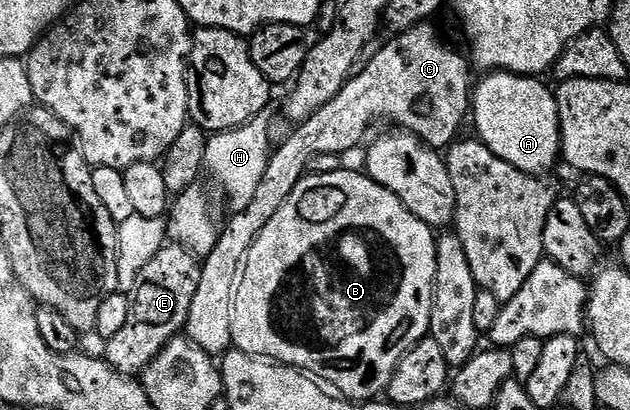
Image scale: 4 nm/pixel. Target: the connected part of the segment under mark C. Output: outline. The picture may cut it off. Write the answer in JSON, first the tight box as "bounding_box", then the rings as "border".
{"bounding_box":[183,22,473,357],"border":[[[432,22],[420,23],[411,29],[394,34],[393,40],[382,51],[368,56],[369,64],[367,64],[367,59],[364,66],[346,81],[343,89],[339,89],[339,93],[334,99],[327,101],[327,105],[323,105],[323,109],[319,109],[314,115],[304,119],[302,123],[296,124],[292,128],[293,132],[278,147],[276,144],[275,150],[267,161],[267,169],[263,172],[263,181],[259,181],[259,189],[255,189],[255,197],[251,197],[249,204],[236,212],[237,216],[226,227],[224,224],[223,230],[218,234],[215,249],[211,249],[211,253],[204,256],[201,263],[199,289],[195,293],[195,301],[191,301],[191,309],[183,331],[191,341],[195,341],[195,345],[203,348],[208,355],[221,357],[233,347],[231,317],[235,309],[237,286],[241,284],[241,272],[245,265],[245,259],[249,256],[251,245],[255,245],[263,225],[267,225],[267,221],[271,221],[271,217],[275,217],[275,213],[279,213],[279,209],[283,209],[283,205],[287,201],[287,197],[291,197],[295,185],[299,185],[299,181],[305,178],[309,171],[309,162],[312,159],[323,153],[348,156],[348,151],[353,151],[361,142],[363,142],[362,144],[366,142],[365,134],[368,133],[369,126],[376,119],[390,119],[391,122],[397,123],[393,125],[408,131],[411,135],[418,135],[427,146],[434,150],[446,150],[458,138],[460,134],[458,131],[464,119],[466,122],[471,111],[473,80],[471,81],[470,73],[473,73],[473,67],[468,56],[466,54],[464,56],[441,40],[438,31],[433,26]]]}

